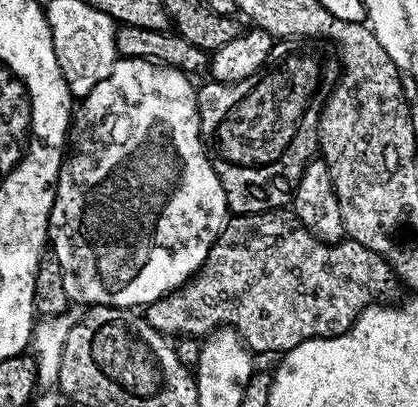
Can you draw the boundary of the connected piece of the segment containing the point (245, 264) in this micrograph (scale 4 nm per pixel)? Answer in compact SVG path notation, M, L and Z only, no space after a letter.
M272 210L269 212L252 212L250 214L235 214L224 224L219 236L213 242L213 246L209 250L209 254L205 258L202 268L191 277L189 283L180 288L178 292L170 292L167 296L161 297L157 302L147 305L145 315L149 326L156 328L158 332L164 336L174 337L174 332L184 332L187 336L199 336L203 338L212 331L213 326L230 326L238 331L243 337L244 344L252 353L258 352L276 352L282 354L293 350L293 346L301 346L301 342L306 340L324 340L326 336L344 336L348 330L353 327L355 320L363 313L368 306L374 305L382 296L387 296L394 290L397 285L397 277L395 270L385 262L385 258L381 258L377 254L373 254L373 250L369 250L365 246L361 246L357 241L344 238L338 244L327 244L323 240L319 240L305 228L300 220L298 220L291 210Z

